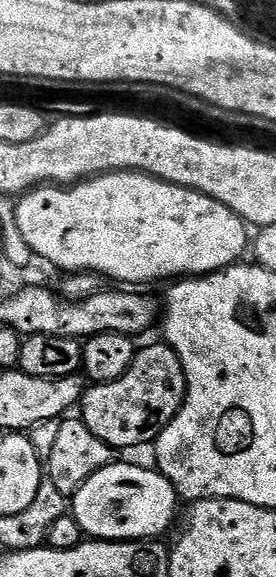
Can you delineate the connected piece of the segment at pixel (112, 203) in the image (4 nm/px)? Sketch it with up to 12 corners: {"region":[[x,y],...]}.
{"region":[[108,172],[16,204],[64,274],[144,286],[250,248],[222,202]]}

